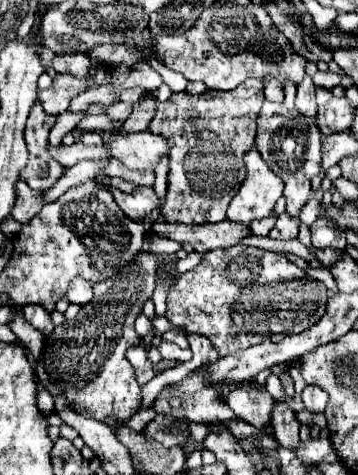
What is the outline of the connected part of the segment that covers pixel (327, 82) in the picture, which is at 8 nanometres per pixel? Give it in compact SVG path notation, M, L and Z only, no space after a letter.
M318 70L318 72L314 74L312 80L314 80L316 86L332 90L334 86L338 86L338 82L340 82L340 74L334 74L334 72L330 72L330 70L328 70L328 72L320 72L320 70Z

